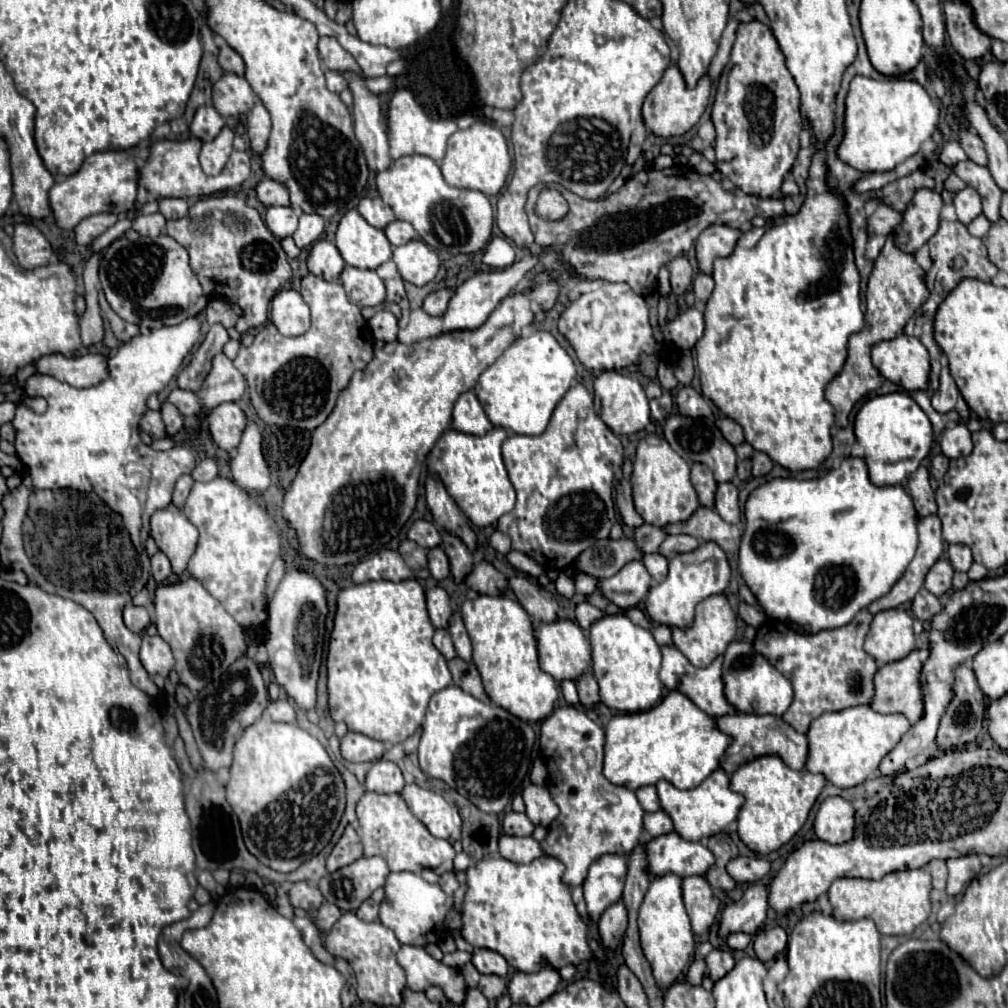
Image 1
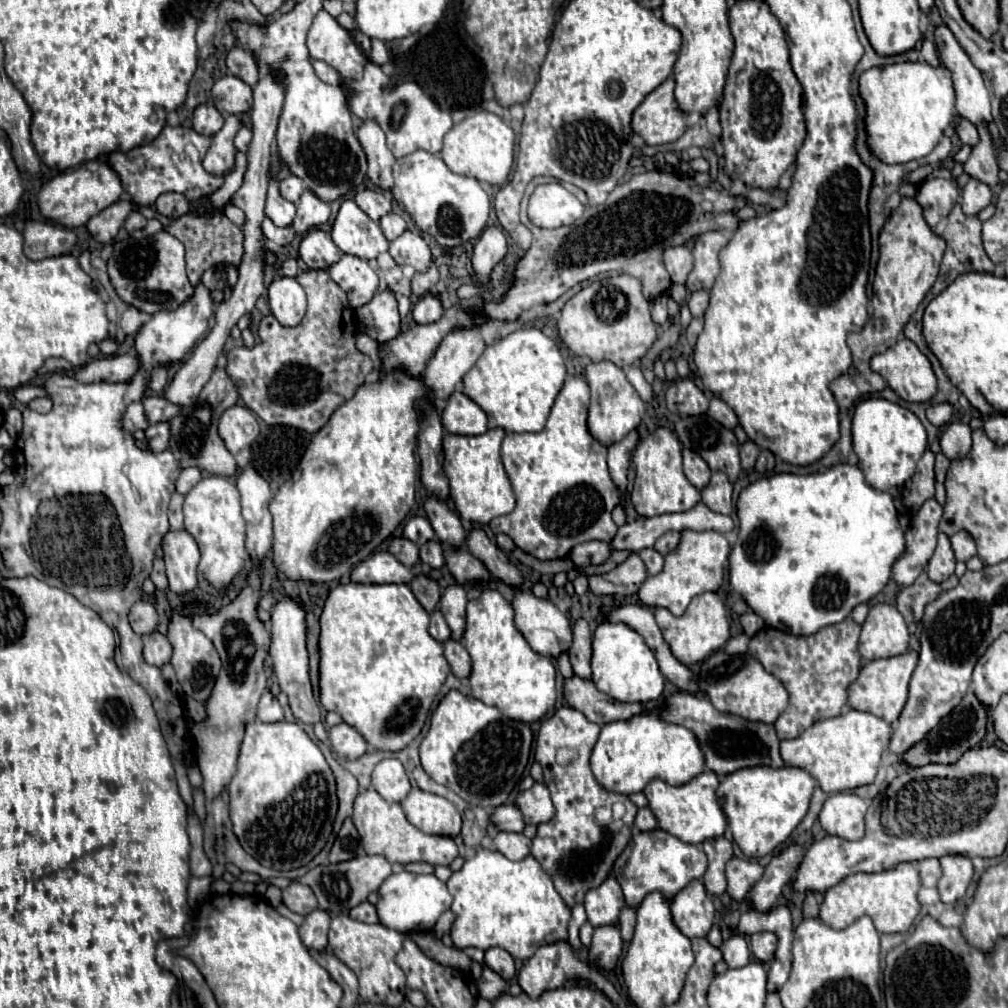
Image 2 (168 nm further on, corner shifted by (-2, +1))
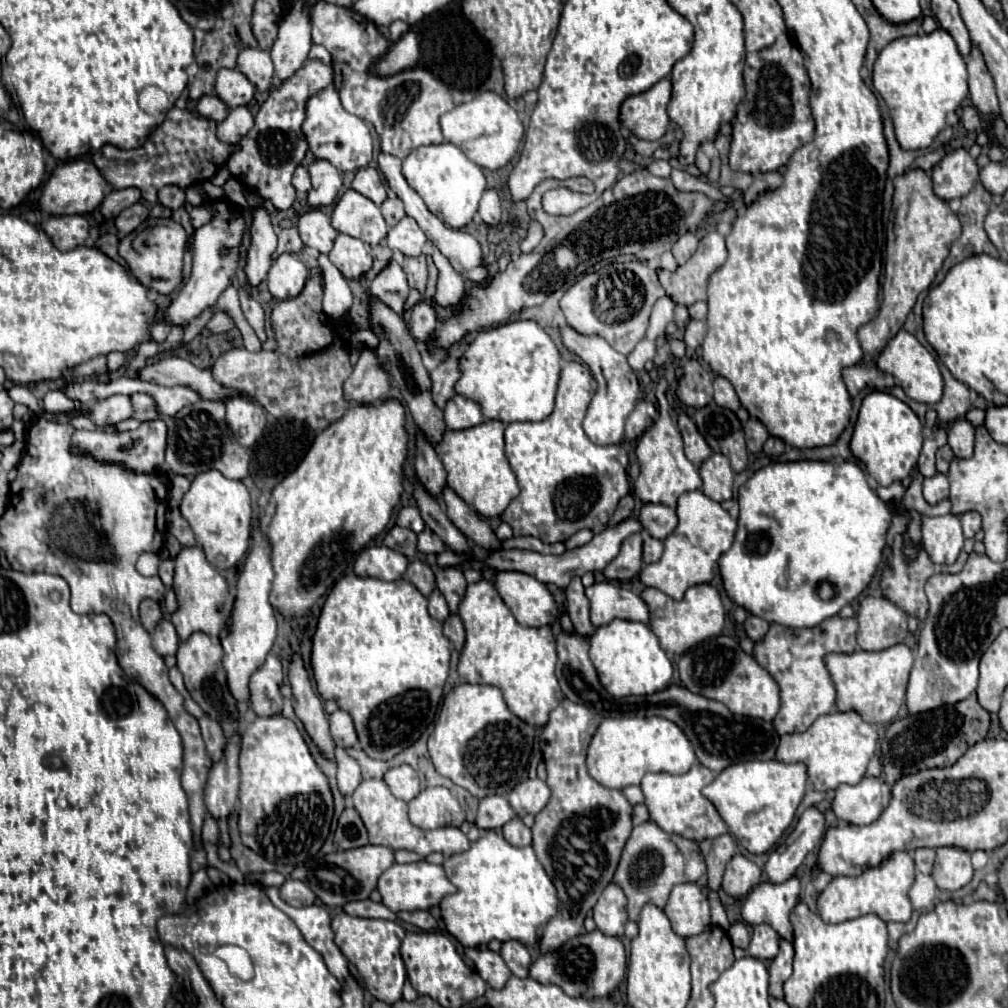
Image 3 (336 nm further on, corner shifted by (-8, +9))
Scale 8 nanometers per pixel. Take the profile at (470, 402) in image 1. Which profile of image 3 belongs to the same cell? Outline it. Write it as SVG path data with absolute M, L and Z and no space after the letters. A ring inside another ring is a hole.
M455 394L443 408L445 424L449 430L465 430L483 422L483 414L479 404Z

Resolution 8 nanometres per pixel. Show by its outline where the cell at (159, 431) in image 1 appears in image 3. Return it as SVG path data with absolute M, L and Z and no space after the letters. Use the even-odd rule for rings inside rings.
M109 396L105 400L99 400L89 406L89 418L97 426L115 424L121 420L131 418L133 406L129 406L129 396Z

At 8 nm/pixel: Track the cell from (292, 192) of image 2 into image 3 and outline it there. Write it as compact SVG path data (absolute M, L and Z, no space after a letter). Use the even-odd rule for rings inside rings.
M297 166L295 174L293 174L293 186L301 192L309 192L311 190L311 178L305 166Z

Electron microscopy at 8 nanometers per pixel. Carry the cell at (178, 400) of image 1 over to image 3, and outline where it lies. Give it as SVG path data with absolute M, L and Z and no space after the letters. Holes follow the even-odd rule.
M131 394L131 404L133 404L133 416L139 422L147 422L147 420L157 420L159 414L155 410L155 402L153 398L149 398L147 394Z

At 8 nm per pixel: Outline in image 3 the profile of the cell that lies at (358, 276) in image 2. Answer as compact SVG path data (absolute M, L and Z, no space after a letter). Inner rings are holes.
M337 234L333 250L329 252L329 260L341 270L345 278L359 278L373 264L367 244L347 234Z

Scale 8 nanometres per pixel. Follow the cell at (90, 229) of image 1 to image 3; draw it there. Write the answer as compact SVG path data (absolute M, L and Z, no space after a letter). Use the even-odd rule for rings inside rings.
M125 188L125 190L113 190L105 196L105 200L101 202L101 214L105 218L109 216L117 216L123 208L133 206L135 202L141 200L141 192L137 188Z

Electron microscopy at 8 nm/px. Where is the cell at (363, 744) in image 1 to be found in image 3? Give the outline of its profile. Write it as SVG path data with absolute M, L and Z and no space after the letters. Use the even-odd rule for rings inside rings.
M335 710L333 714L329 714L329 730L339 748L351 748L357 742L353 718L345 710Z

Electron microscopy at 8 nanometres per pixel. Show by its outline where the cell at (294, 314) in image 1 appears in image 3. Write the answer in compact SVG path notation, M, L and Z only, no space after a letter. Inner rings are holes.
M281 254L277 260L273 260L267 274L269 292L279 300L295 298L301 294L307 276L307 268L299 260L299 254Z

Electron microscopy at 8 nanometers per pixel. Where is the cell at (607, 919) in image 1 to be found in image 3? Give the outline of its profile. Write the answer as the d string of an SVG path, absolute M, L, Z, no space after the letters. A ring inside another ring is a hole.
M593 930L589 934L575 936L561 944L555 950L549 950L541 954L533 966L529 976L541 984L555 984L565 990L565 994L573 998L611 998L613 992L619 988L619 984L625 978L627 968L627 956L623 942L619 938L603 936L599 930Z

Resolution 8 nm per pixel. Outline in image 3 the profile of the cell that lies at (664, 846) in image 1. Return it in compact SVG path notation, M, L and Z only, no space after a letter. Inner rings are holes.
M643 822L635 826L619 860L613 884L617 884L629 902L629 920L639 922L643 906L655 904L663 908L667 904L669 892L675 884L697 882L705 874L705 860L701 858L699 844L677 834L663 832L655 822Z

